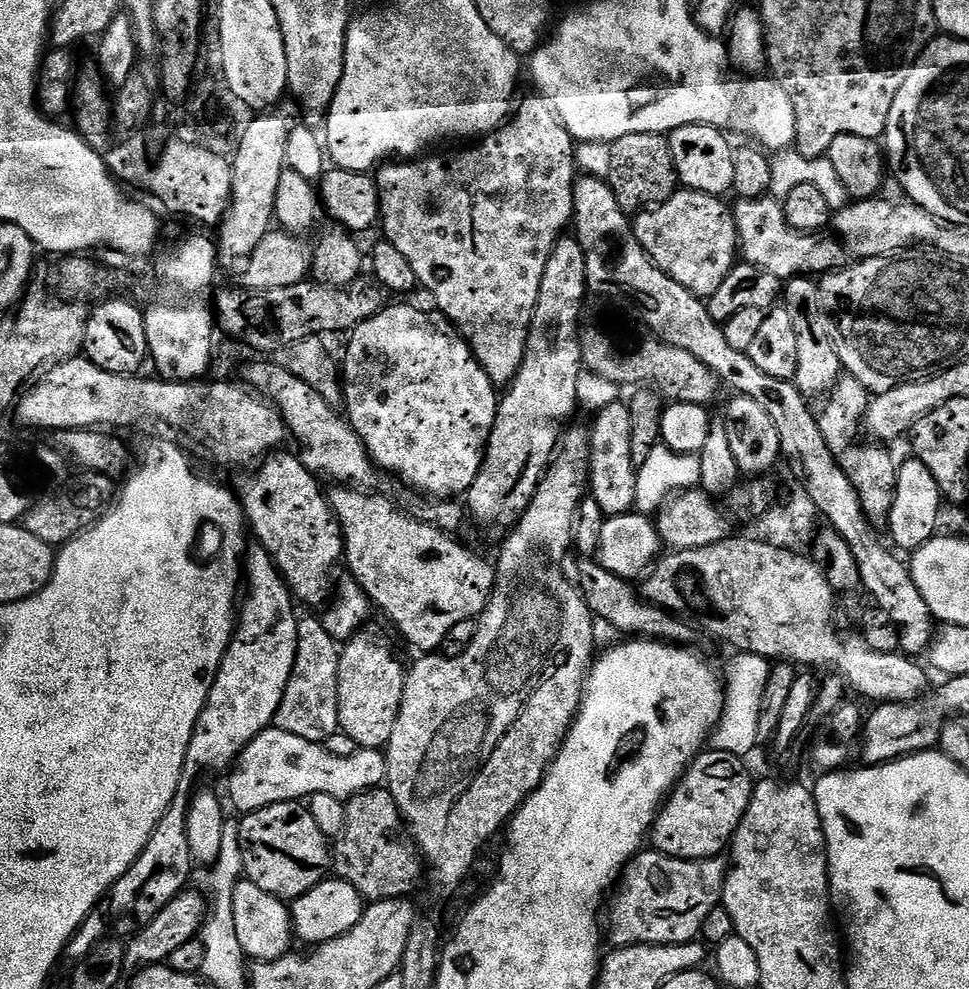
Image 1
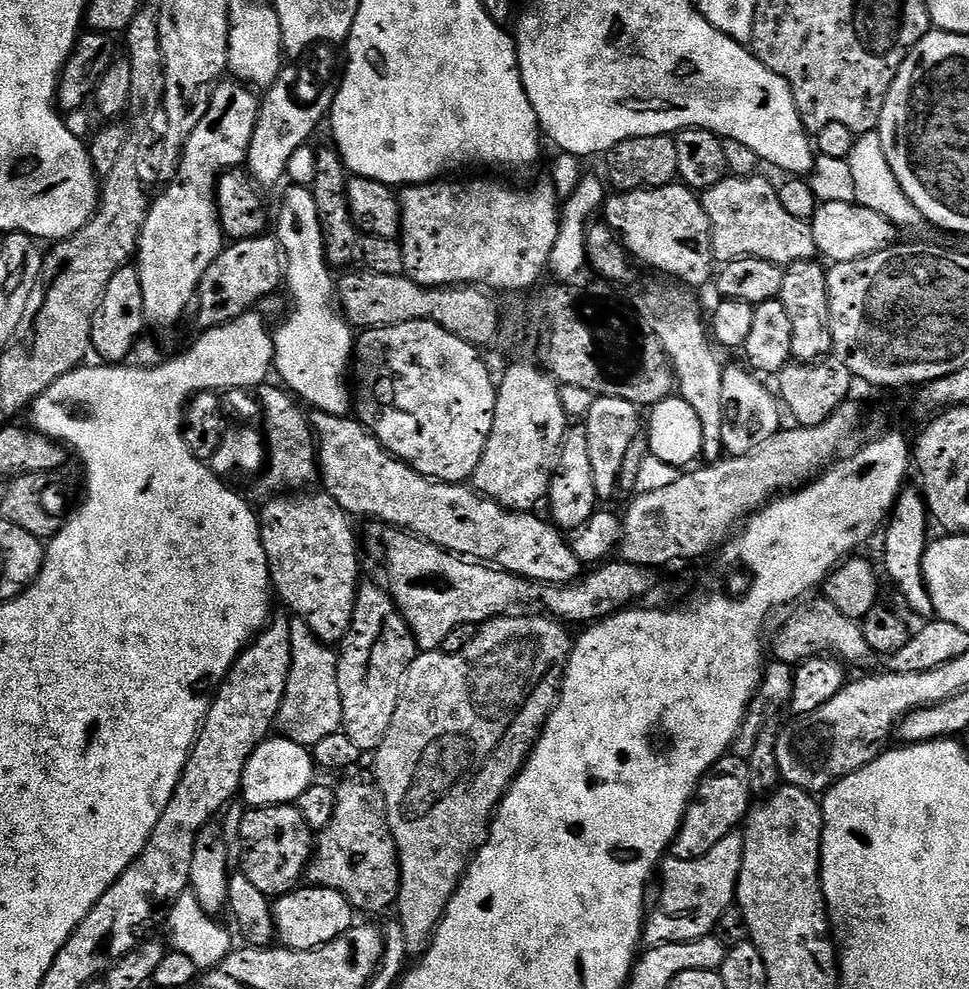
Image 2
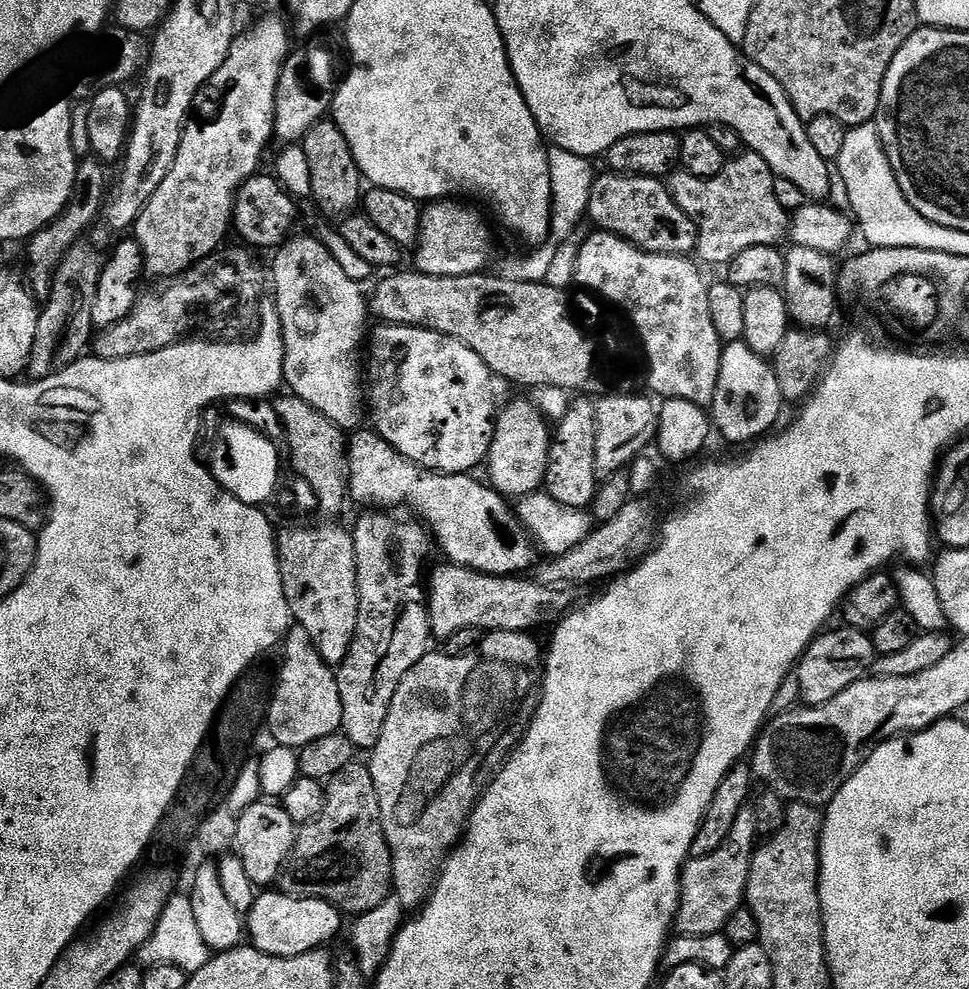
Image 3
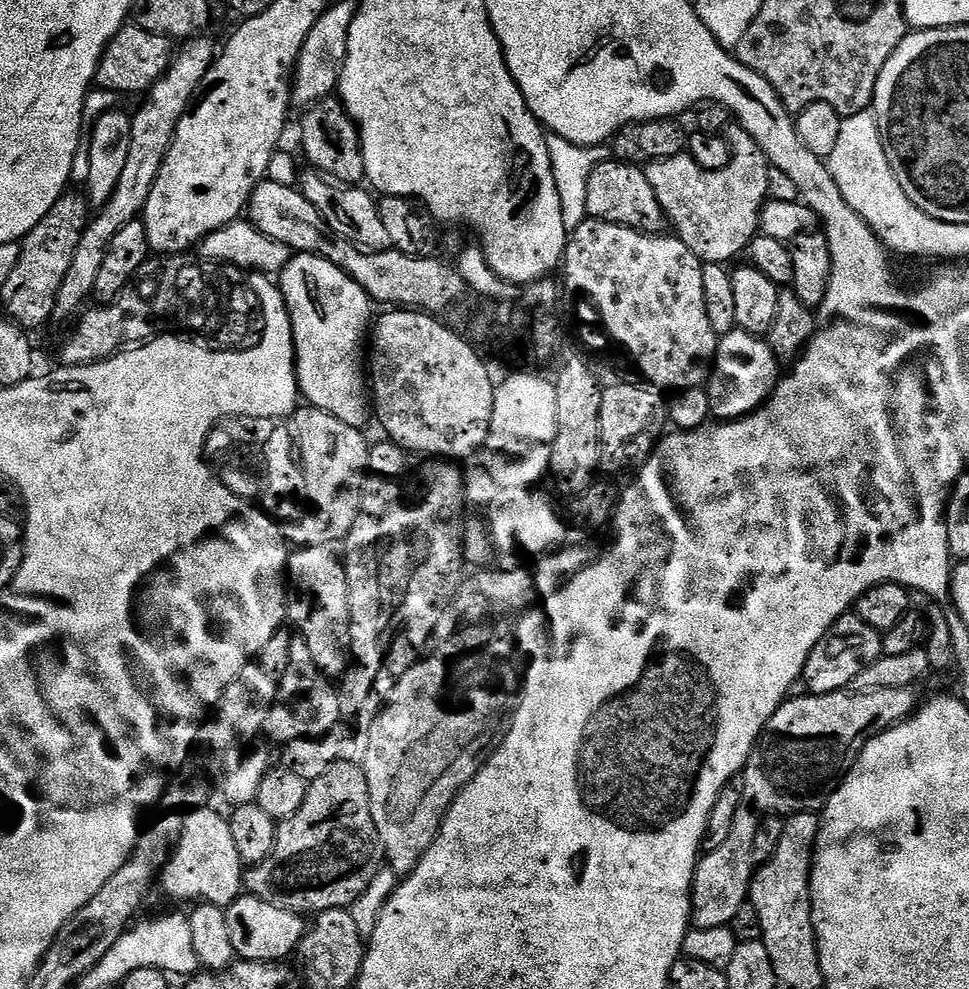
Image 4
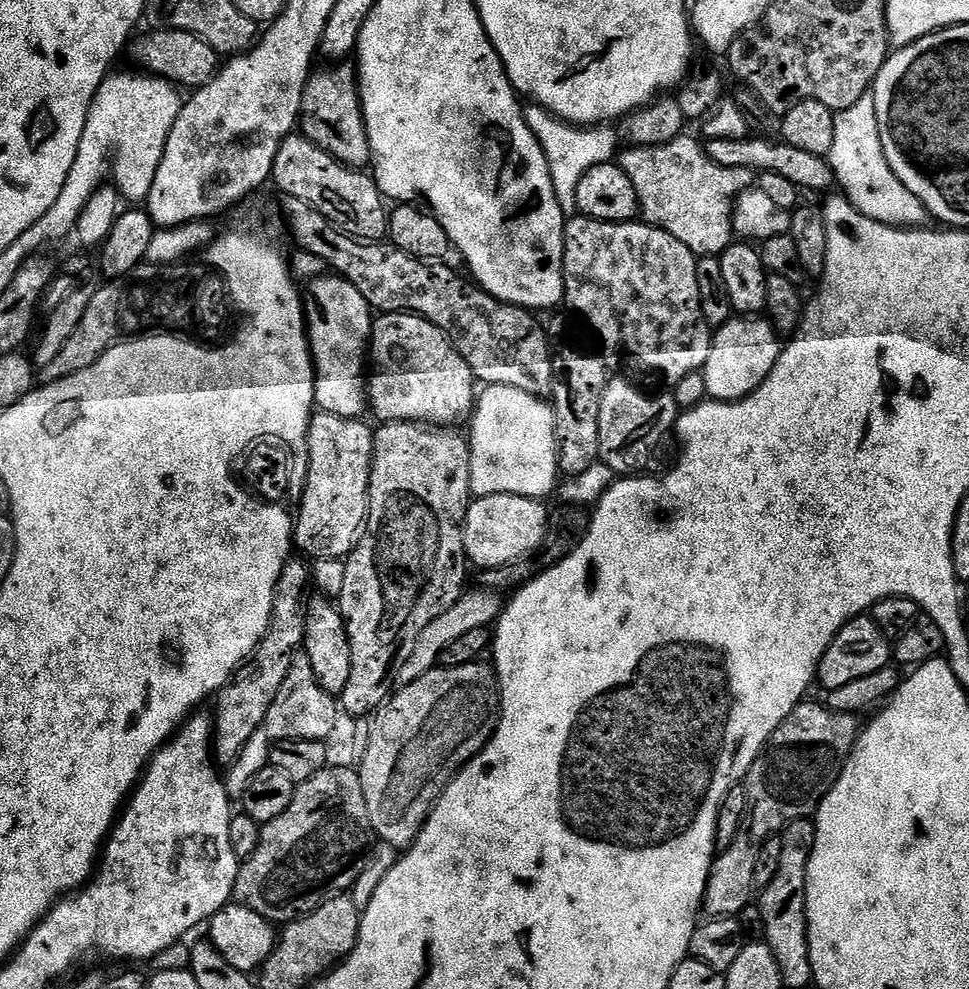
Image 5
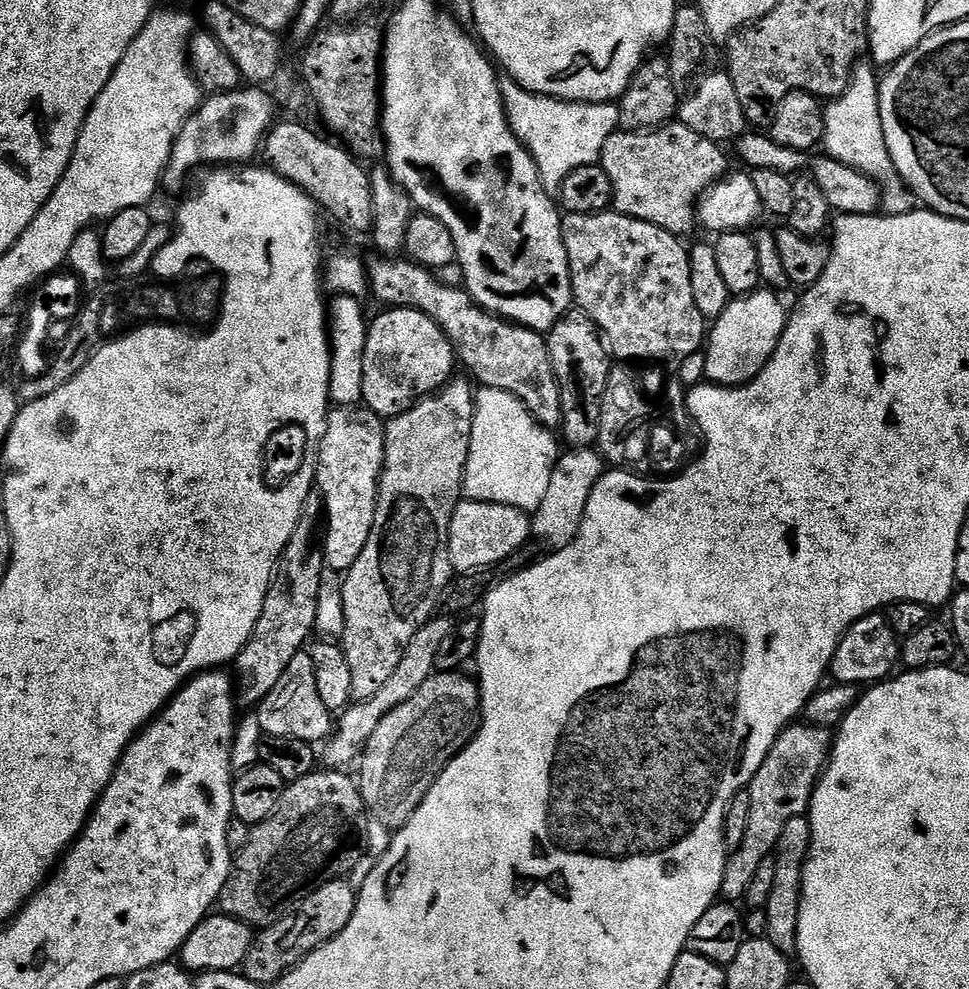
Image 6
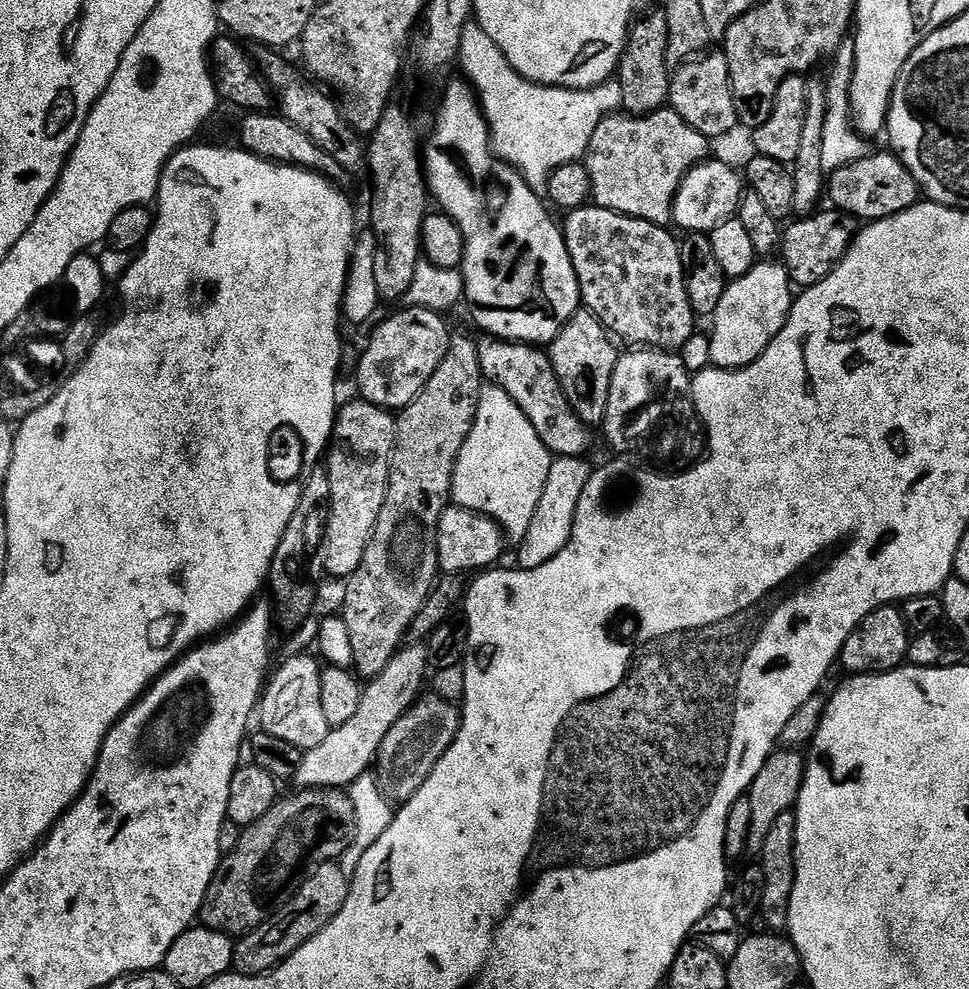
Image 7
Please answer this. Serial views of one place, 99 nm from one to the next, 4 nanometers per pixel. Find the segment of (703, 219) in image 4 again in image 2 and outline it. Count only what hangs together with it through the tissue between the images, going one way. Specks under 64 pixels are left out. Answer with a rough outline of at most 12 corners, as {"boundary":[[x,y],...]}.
{"boundary":[[763,174],[703,189],[721,265],[817,259]]}

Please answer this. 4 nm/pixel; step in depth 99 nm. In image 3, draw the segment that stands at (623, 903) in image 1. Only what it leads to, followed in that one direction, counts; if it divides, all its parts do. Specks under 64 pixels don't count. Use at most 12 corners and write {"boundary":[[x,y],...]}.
{"boundary":[[732,828],[680,871],[679,935],[723,932],[745,903],[754,843]]}

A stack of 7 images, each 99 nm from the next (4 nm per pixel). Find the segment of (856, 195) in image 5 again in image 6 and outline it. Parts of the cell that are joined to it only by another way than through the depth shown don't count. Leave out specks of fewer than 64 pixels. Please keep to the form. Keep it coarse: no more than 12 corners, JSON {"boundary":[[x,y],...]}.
{"boundary":[[854,66],[824,108],[822,148],[880,186],[882,208],[901,216],[916,195],[886,150],[880,80]]}

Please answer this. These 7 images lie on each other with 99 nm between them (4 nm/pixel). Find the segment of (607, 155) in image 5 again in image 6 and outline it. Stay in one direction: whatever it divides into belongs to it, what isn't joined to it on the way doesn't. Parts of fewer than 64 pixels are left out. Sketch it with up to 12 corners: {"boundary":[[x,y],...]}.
{"boundary":[[510,78],[512,133],[559,197],[578,166],[599,164],[620,128],[616,102],[539,96]]}

